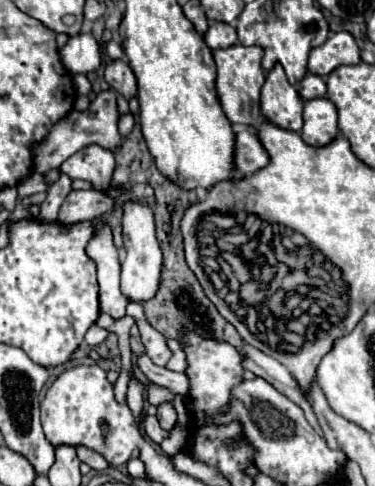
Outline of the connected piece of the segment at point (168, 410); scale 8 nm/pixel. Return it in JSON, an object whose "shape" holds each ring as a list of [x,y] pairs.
{"shape":[[[161,404],[157,408],[157,418],[159,418],[159,424],[163,430],[171,430],[177,422],[177,412],[175,412],[173,404]]]}

